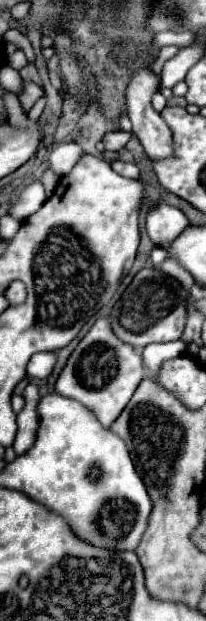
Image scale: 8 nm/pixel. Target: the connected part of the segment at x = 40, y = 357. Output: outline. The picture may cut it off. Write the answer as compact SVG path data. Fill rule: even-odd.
M38 352L30 358L28 366L26 366L26 376L30 378L38 378L38 380L46 380L54 368L56 362L56 354L54 352Z

